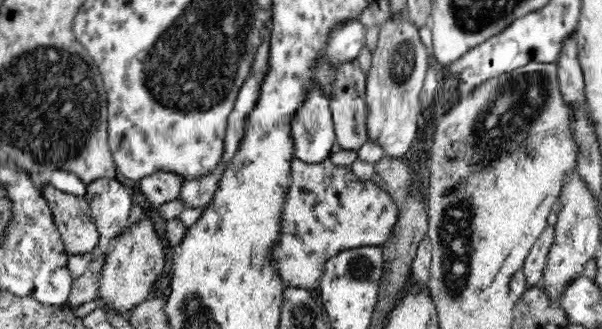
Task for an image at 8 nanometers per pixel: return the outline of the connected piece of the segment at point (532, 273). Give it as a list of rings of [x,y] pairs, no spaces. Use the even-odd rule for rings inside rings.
[[[549,224],[531,247],[531,251],[525,259],[522,270],[530,287],[535,286],[539,279],[543,277],[543,270],[547,263],[553,239],[555,239],[555,224]]]

